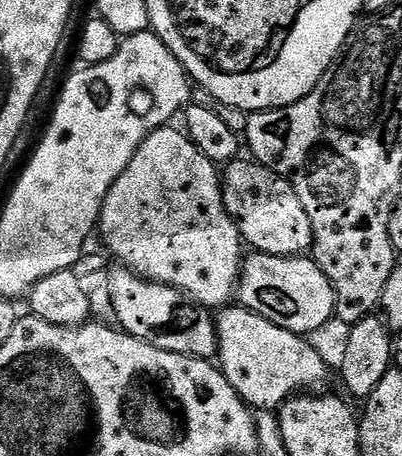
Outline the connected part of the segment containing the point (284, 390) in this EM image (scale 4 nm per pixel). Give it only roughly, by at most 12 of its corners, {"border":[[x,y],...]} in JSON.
{"border":[[243,307],[216,317],[218,368],[253,410],[330,374],[322,355]]}

